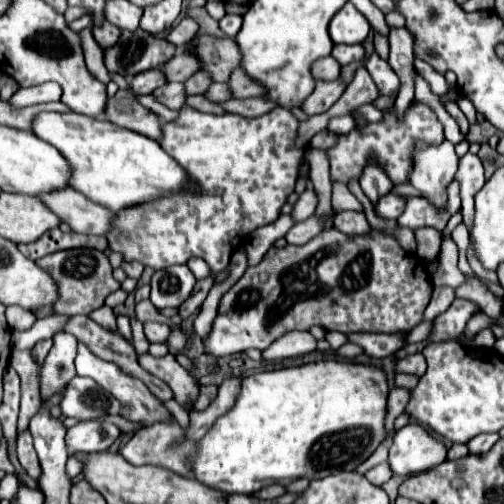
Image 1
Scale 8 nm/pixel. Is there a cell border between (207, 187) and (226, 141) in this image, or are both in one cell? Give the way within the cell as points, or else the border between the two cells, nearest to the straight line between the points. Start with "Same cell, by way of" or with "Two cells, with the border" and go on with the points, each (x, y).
Same cell, by way of (211, 183)

